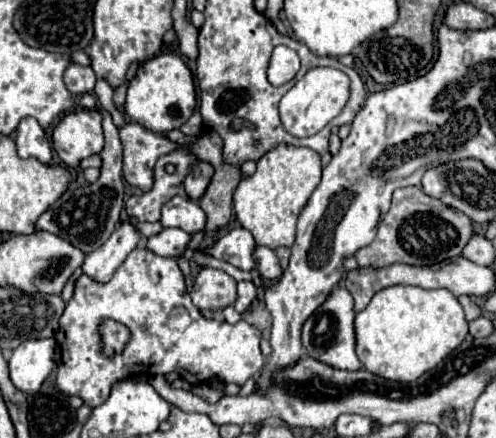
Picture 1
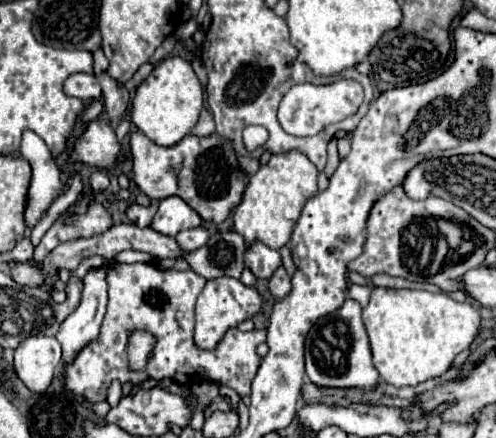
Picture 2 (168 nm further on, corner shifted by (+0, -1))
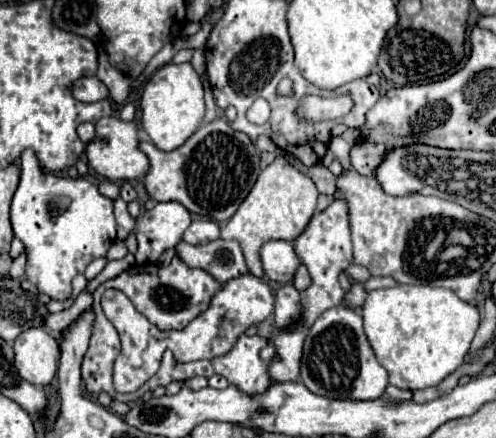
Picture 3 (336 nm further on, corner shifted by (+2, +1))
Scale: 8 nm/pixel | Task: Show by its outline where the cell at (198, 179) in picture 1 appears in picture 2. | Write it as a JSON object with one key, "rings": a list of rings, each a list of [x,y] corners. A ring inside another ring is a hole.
{"rings":[[[142,131],[130,133],[130,151],[134,155],[132,179],[150,199],[166,199],[170,195],[182,197],[202,219],[220,223],[238,205],[244,191],[244,175],[238,169],[232,143],[212,133],[210,137],[186,135],[172,147],[162,147],[150,141]]]}

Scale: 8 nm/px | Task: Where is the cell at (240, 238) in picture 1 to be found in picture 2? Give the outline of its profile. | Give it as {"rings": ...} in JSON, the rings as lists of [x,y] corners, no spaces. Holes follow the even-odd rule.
{"rings":[[[254,241],[250,247],[246,247],[244,253],[244,265],[246,269],[250,269],[258,279],[268,279],[272,275],[272,271],[282,265],[280,261],[280,253],[266,247],[260,241]]]}

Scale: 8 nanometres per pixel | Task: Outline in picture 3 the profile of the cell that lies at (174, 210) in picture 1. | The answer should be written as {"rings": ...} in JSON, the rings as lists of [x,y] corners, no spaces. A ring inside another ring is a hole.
{"rings":[[[156,203],[136,221],[136,263],[156,263],[162,251],[172,249],[182,241],[190,223],[190,213],[180,203]]]}

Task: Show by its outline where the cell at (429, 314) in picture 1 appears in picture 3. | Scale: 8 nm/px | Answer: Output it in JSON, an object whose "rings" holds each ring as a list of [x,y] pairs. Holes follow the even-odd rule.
{"rings":[[[396,285],[392,289],[370,291],[364,307],[360,309],[360,315],[370,347],[374,349],[378,363],[388,371],[390,383],[410,391],[436,387],[444,377],[454,373],[464,363],[464,357],[470,351],[470,343],[480,325],[480,313],[476,305],[458,299],[456,293],[442,287]]]}

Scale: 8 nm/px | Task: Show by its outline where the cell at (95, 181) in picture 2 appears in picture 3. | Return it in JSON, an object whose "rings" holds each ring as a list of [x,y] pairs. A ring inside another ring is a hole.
{"rings":[[[102,181],[102,183],[98,185],[98,189],[100,189],[100,193],[102,193],[104,197],[108,197],[108,199],[112,199],[112,201],[120,195],[120,187],[118,187],[116,183],[112,183],[112,181]]]}

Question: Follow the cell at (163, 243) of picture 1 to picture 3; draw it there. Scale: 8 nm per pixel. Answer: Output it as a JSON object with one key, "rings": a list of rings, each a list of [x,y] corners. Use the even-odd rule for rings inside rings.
{"rings":[[[210,219],[192,221],[192,225],[184,233],[184,241],[190,245],[206,245],[218,237],[220,237],[220,227]]]}

